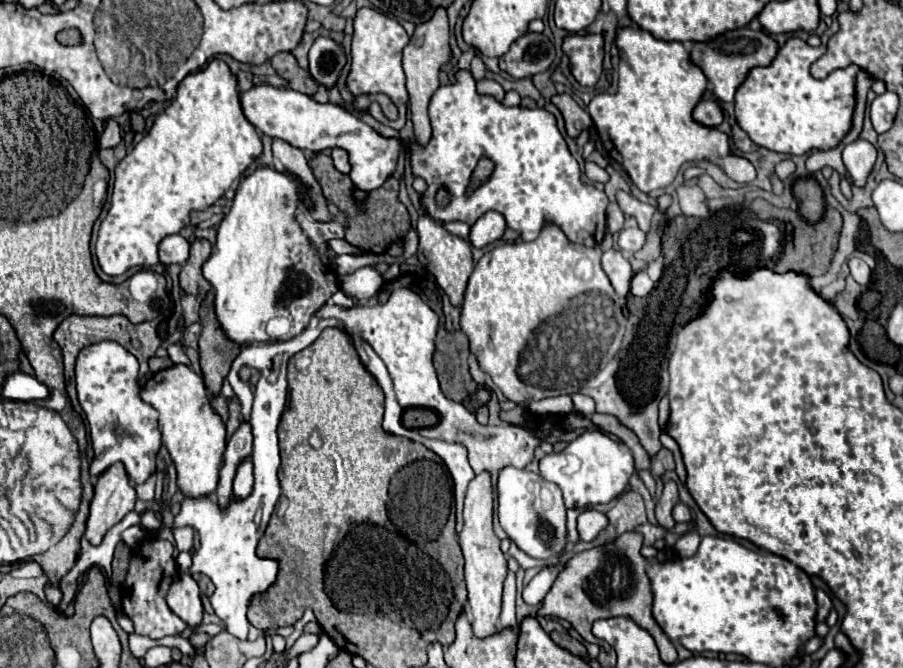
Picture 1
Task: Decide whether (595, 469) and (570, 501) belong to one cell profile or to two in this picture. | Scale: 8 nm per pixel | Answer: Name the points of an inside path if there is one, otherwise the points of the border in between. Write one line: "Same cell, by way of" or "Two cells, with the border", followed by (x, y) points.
Same cell, by way of (566, 492)

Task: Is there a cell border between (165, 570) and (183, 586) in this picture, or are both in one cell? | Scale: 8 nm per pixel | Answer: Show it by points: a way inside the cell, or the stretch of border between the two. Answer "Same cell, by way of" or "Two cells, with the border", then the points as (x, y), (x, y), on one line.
Two cells, with the border (179, 574), (169, 588), (166, 601), (168, 607), (188, 626)

